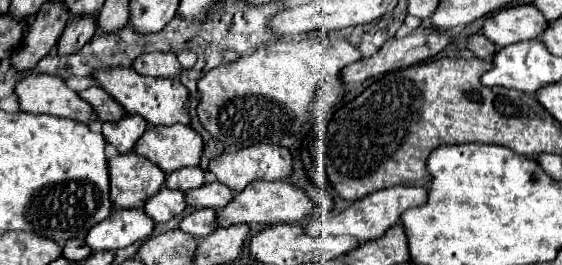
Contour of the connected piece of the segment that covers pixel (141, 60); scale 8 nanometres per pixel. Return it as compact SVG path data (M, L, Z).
M144 52L134 60L132 68L142 76L154 78L174 78L182 70L174 52Z

